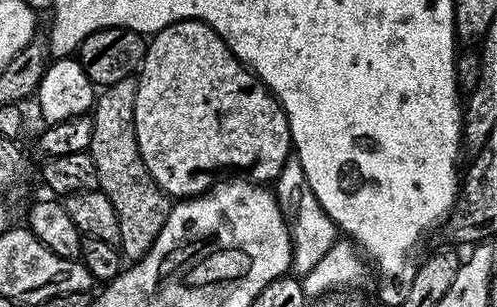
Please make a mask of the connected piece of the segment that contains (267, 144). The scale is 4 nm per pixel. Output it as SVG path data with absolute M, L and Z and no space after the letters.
M176 21L152 34L135 80L133 130L143 169L168 197L188 199L209 192L215 184L214 178L209 178L213 169L249 169L248 176L257 183L278 180L293 148L287 115L277 96L246 69L210 25Z

